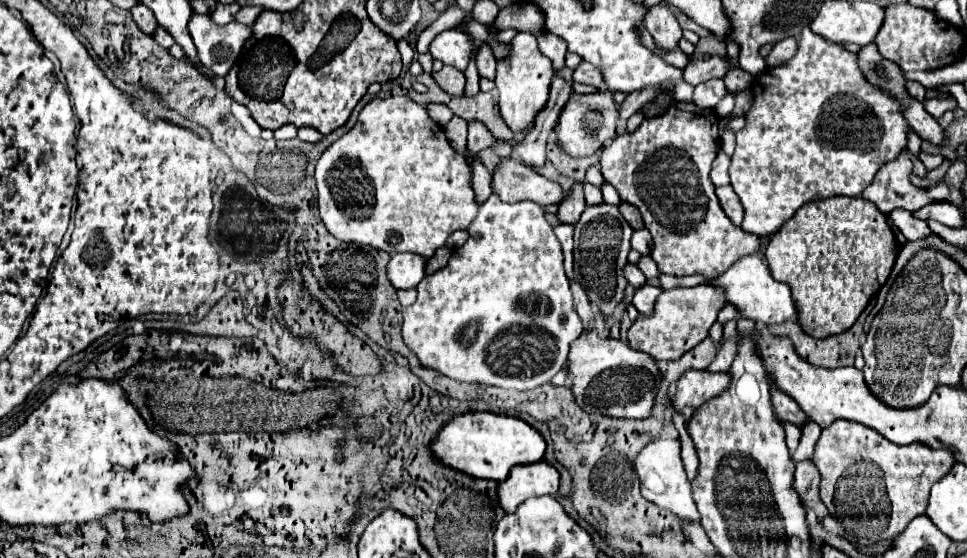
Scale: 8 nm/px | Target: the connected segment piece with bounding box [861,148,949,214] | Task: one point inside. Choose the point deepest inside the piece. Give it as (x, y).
(891, 188)

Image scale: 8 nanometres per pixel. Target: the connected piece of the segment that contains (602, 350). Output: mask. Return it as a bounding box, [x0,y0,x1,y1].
[567,332,659,418]

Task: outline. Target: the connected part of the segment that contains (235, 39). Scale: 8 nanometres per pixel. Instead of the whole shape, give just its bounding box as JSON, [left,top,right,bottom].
[189,12,253,76]

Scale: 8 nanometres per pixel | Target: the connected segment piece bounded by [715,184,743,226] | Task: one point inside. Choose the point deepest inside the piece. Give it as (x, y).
(728, 198)

